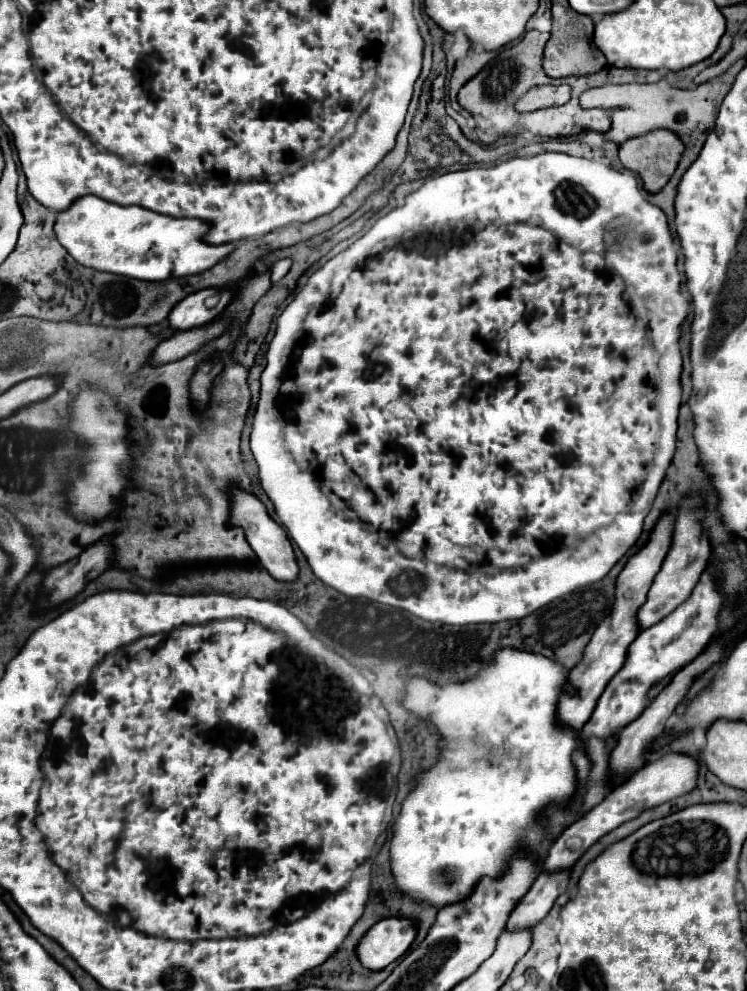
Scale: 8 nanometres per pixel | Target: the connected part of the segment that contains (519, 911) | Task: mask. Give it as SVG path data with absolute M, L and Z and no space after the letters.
M541 872L539 878L533 882L531 890L525 898L515 906L507 920L507 930L519 930L519 928L535 928L551 910L555 898L557 898L557 882L561 878L569 878L567 872L555 872L547 874Z

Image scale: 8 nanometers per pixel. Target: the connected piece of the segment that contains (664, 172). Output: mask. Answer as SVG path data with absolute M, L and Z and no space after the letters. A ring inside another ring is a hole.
M655 130L655 132L643 134L643 136L625 140L619 146L619 160L627 170L633 170L633 172L637 172L641 176L643 188L647 192L659 192L669 182L669 178L673 176L673 172L675 172L675 168L679 164L679 158L683 154L683 148L685 146L683 146L681 138L675 132L671 132L671 130ZM661 152L667 154L667 156L663 156L663 160L659 160Z

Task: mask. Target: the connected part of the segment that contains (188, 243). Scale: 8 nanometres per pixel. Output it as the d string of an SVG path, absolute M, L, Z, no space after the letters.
M99 196L79 198L71 208L57 214L55 224L59 242L79 264L149 282L205 272L235 248L235 244L211 246L203 242L205 232L207 226L201 220L161 216L141 206L109 204Z

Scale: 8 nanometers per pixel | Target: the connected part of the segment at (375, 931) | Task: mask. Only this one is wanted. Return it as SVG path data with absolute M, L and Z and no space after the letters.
M393 916L379 920L369 928L367 936L357 946L361 964L369 970L383 970L397 958L401 958L417 936L417 924L411 918Z

